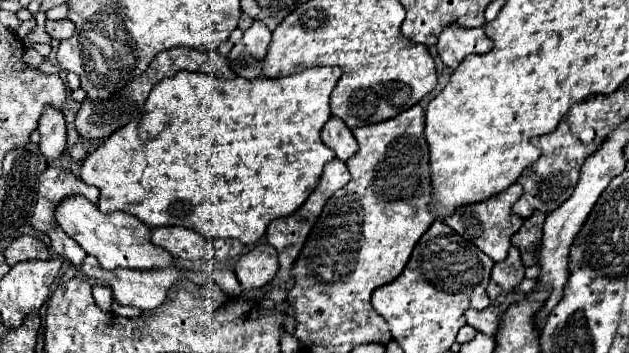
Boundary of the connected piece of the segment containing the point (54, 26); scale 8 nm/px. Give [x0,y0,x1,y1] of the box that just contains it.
[46,18,74,40]

